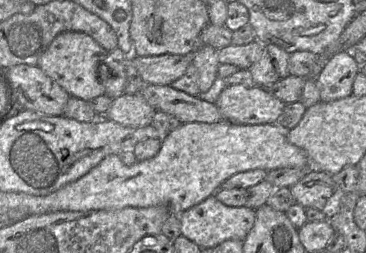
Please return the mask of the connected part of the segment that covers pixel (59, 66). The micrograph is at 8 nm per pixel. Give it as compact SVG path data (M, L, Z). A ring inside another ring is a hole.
M66 31L53 39L41 55L37 66L56 81L71 97L90 101L105 94L105 88L99 82L97 72L107 54L108 51L88 34Z

